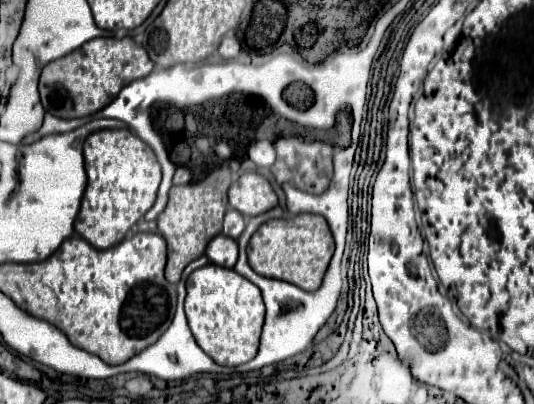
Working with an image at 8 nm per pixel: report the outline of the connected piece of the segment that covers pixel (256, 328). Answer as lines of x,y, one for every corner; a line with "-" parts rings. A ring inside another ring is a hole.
206,264
188,276
186,290
184,310
198,346
222,366
238,366
252,360
258,352
264,324
264,302
258,286
230,268

